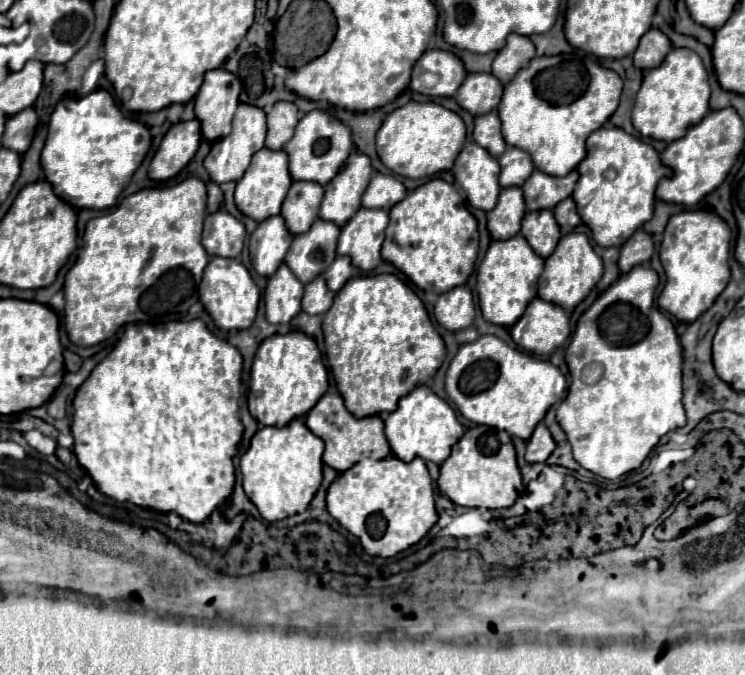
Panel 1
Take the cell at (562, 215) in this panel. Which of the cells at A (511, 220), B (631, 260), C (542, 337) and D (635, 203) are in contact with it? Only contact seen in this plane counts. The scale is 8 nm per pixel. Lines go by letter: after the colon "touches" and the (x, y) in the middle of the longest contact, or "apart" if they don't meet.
A: apart
B: apart
C: apart
D: touches (576, 208)

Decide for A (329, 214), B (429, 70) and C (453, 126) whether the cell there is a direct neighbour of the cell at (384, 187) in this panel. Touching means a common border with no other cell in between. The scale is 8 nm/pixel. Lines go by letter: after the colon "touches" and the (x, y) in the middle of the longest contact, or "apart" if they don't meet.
A: touches (365, 189)
B: apart
C: touches (395, 175)

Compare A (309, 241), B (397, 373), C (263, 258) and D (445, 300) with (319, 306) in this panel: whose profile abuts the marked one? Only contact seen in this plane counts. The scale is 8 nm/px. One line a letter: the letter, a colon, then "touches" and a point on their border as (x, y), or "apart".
A: touches (313, 279)
B: touches (331, 305)
C: apart
D: apart

